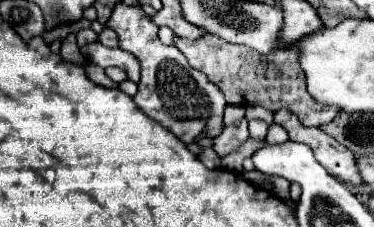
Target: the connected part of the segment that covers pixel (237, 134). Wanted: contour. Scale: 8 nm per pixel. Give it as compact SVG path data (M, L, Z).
M240 119L240 121L236 121L236 123L224 127L222 135L218 135L218 137L214 139L212 149L218 153L218 157L224 157L224 155L232 153L234 149L238 149L249 136L247 119Z

